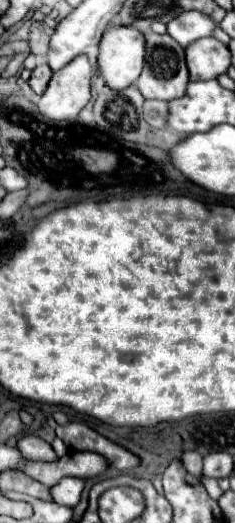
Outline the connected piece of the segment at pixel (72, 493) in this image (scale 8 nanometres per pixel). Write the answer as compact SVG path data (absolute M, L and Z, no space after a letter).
M63 477L55 487L51 487L53 501L69 507L75 507L79 503L81 491L83 491L83 479L79 477Z

